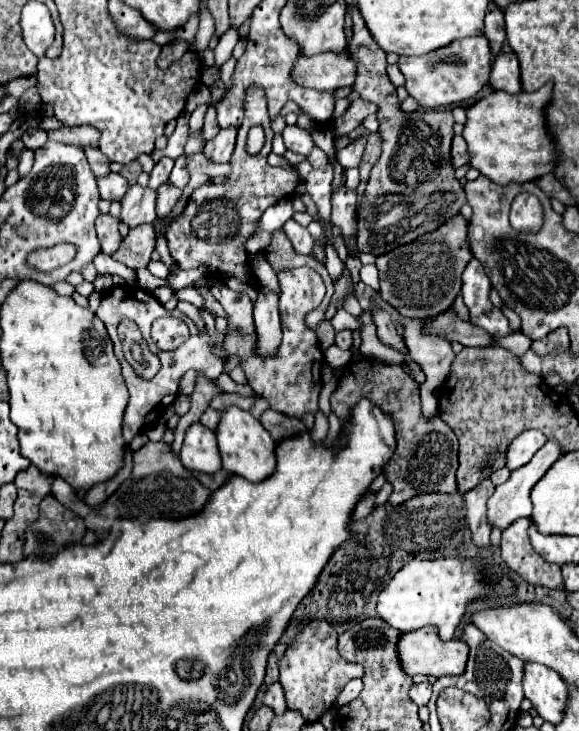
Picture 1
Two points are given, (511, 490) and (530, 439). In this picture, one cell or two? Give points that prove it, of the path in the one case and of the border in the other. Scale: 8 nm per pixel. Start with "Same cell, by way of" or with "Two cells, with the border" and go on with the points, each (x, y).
Two cells, with the border (511, 471), (518, 470), (519, 468), (525, 466), (525, 464), (528, 464), (533, 459), (533, 456), (535, 456), (535, 454), (548, 442), (548, 440)

